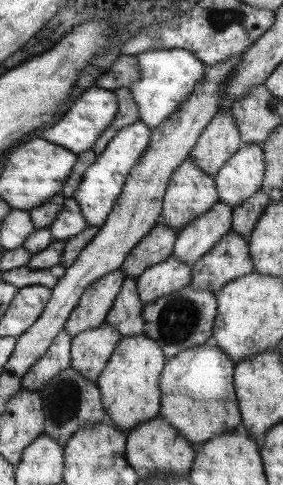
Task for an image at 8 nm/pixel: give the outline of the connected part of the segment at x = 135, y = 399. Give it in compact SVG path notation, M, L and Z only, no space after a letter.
M143 335L121 337L117 342L115 351L112 351L95 384L100 393L103 413L122 434L128 435L140 422L159 417L159 379L165 361L160 347Z

